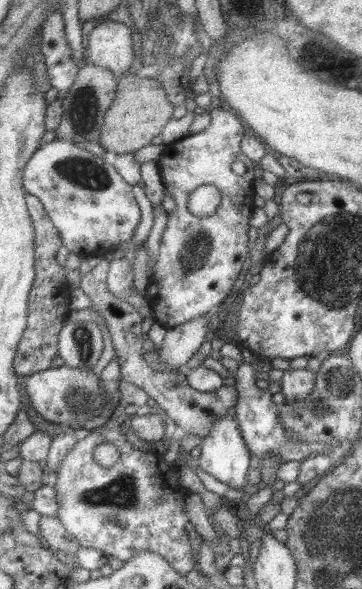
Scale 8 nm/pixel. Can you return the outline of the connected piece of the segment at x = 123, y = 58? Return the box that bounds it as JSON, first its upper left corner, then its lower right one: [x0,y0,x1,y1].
[88,18,134,79]

